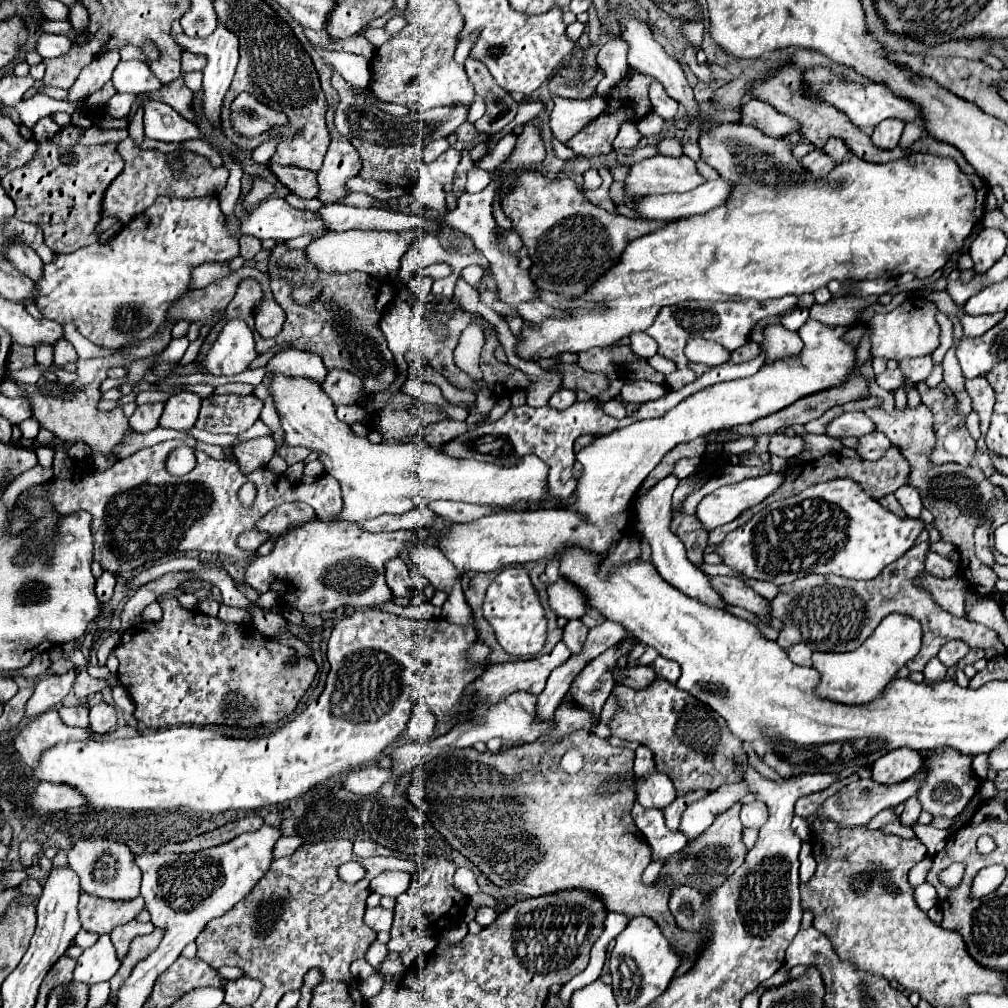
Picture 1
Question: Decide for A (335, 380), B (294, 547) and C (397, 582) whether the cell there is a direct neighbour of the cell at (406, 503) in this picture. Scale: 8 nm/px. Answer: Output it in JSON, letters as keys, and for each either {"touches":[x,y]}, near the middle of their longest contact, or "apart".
{"A":{"touches":[327,395]},"B":{"touches":[350,521]},"C":"apart"}

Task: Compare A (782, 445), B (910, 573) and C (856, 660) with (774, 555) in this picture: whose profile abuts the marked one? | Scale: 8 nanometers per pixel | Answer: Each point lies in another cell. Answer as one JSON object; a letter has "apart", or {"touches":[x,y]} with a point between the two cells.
{"A":"apart","B":{"touches":[850,577]},"C":"apart"}

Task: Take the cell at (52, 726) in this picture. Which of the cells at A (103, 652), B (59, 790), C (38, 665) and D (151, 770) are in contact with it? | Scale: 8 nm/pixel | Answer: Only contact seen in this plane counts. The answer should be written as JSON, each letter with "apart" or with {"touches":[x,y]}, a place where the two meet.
{"A":"apart","B":"apart","C":"apart","D":{"touches":[60,743]}}

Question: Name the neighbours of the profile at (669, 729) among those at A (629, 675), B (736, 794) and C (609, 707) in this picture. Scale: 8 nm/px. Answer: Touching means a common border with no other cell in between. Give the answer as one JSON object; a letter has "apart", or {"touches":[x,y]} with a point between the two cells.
{"A":{"touches":[636,689]},"B":{"touches":[725,785]},"C":{"touches":[618,706]}}

